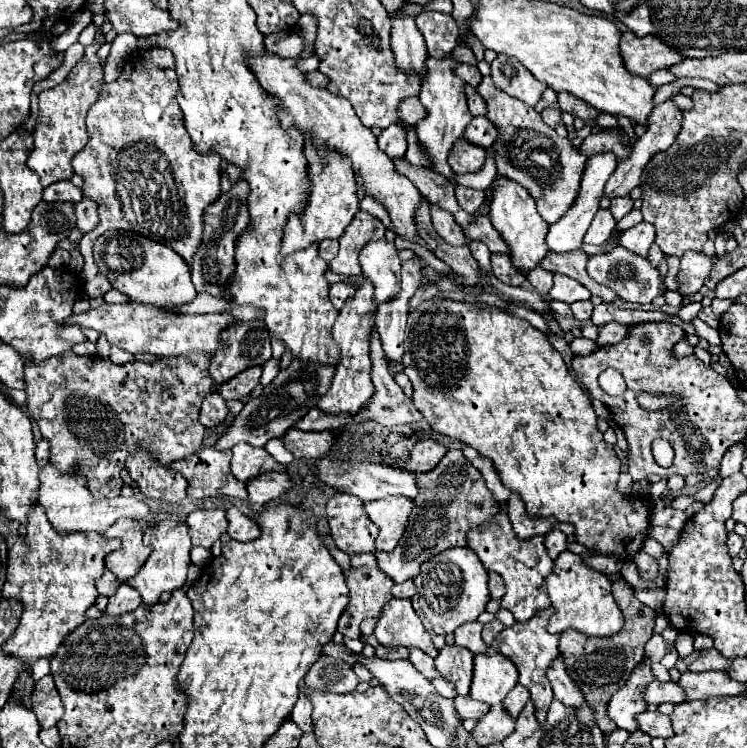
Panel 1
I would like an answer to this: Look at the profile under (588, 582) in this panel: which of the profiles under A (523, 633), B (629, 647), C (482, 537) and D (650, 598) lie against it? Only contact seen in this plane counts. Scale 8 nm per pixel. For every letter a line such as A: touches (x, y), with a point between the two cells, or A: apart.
A: touches (548, 623)
B: touches (597, 635)
C: touches (546, 586)
D: apart

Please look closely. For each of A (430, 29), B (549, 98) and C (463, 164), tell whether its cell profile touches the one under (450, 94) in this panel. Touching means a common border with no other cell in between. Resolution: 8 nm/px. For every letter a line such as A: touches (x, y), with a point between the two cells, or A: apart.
A: touches (440, 58)
B: apart
C: touches (448, 154)

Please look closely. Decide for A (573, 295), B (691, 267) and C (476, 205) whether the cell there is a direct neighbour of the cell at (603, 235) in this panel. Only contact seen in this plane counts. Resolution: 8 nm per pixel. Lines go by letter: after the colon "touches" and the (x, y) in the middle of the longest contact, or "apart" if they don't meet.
A: apart
B: apart
C: apart

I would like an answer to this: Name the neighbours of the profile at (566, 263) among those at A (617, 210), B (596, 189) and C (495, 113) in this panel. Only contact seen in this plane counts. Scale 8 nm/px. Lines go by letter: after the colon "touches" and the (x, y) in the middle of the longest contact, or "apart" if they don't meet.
A: apart
B: touches (564, 252)
C: apart

